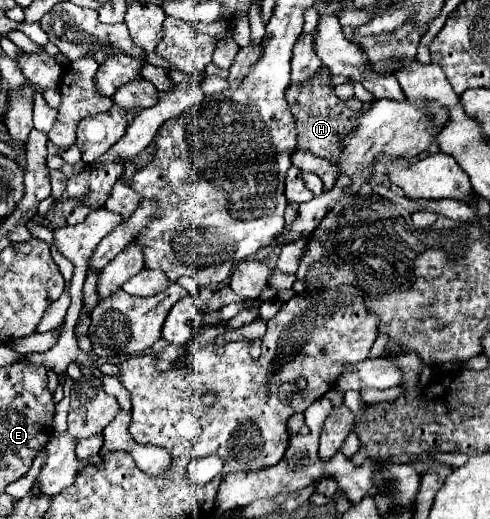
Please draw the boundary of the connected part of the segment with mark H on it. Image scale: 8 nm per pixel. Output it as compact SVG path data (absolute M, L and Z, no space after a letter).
M323 66L319 74L305 82L305 84L291 84L287 88L287 102L289 110L297 122L297 150L301 152L311 152L319 158L325 158L333 162L339 156L339 142L351 134L351 130L357 128L359 118L361 118L361 102L357 98L353 100L339 100L333 84L331 84L331 72Z

